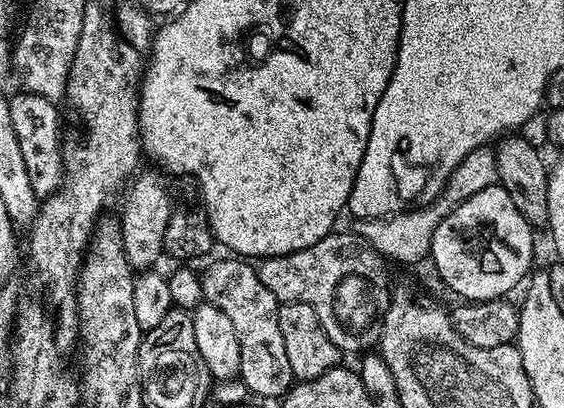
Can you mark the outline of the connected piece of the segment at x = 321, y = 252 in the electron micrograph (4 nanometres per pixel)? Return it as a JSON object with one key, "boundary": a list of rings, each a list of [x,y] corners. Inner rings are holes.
{"boundary":[[[332,231],[330,236],[321,238],[305,250],[297,250],[284,256],[268,256],[258,261],[257,267],[261,282],[278,300],[285,304],[308,304],[317,310],[317,318],[329,334],[329,338],[344,353],[355,352],[358,348],[367,348],[376,343],[377,325],[384,311],[383,304],[383,264],[384,257],[369,247],[354,231]]]}

